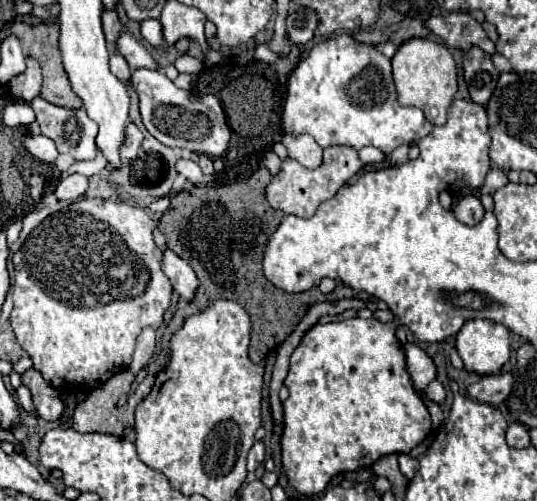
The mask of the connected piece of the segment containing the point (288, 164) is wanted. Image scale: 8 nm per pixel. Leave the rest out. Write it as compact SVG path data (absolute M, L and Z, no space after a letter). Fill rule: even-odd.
M331 146L325 148L325 158L323 164L317 170L305 170L299 162L295 160L285 160L283 168L277 176L273 176L271 184L267 186L267 200L273 208L283 210L285 214L293 214L299 218L311 218L319 204L333 198L337 190L359 170L363 168L363 162L357 156L357 150L349 146Z

